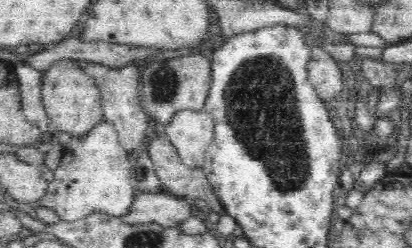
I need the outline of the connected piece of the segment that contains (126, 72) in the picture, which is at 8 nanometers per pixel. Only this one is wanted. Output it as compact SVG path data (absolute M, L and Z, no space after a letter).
M78 60L81 70L93 78L102 94L102 109L104 120L110 122L118 132L120 145L126 150L140 148L145 140L148 115L139 103L139 70L133 62L118 69L106 67L101 63Z

